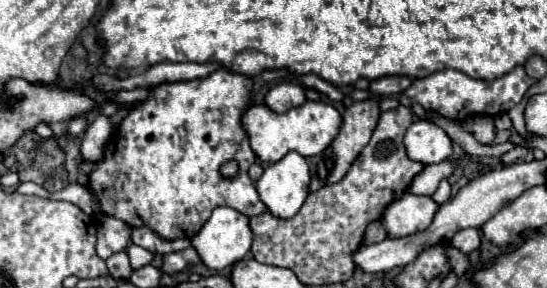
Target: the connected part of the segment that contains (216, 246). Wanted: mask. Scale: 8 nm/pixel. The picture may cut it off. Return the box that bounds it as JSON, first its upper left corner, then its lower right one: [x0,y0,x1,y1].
[191,207,253,271]

